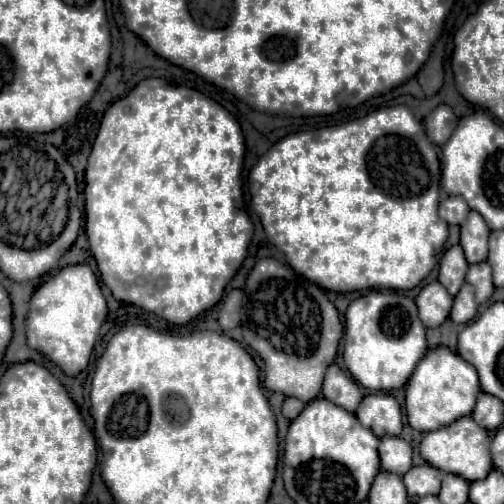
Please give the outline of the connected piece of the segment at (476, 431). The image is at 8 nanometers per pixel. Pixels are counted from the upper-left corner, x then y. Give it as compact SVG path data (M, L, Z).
M460 417L448 427L442 427L438 431L426 433L426 437L420 443L420 455L436 469L444 473L456 473L464 477L466 481L478 481L484 479L492 471L492 459L490 459L490 437L486 429L480 429L472 417Z

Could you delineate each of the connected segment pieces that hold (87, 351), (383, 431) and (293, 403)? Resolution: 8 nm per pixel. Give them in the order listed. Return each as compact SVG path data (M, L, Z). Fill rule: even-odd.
M88 265L64 267L34 293L26 317L28 345L48 357L66 375L78 375L86 369L98 331L106 321L108 307L98 277Z
M388 393L366 395L356 411L358 421L372 429L378 437L402 433L402 409L398 401Z
M288 397L284 401L284 405L282 405L282 415L292 421L292 419L296 419L302 413L302 409L304 409L304 403L302 401L296 401L294 397Z

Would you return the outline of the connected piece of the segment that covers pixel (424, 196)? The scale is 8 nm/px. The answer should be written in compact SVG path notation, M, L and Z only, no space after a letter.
M406 105L386 107L378 109L362 119L354 119L336 127L324 127L318 131L304 131L288 135L274 143L268 153L264 153L254 169L254 211L258 213L264 231L270 243L284 253L288 265L296 269L296 273L308 277L312 283L320 285L322 289L336 291L336 293L352 293L358 289L394 289L394 291L406 291L416 287L438 263L440 253L444 251L444 243L448 239L448 225L440 223L438 217L438 187L440 187L440 159L436 153L436 147L428 141L422 125L414 119L412 111Z

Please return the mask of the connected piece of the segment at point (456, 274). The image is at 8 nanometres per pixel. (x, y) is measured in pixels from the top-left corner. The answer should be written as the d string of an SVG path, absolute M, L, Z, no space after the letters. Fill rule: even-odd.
M452 245L440 259L438 281L448 289L448 293L456 295L464 283L464 275L468 269L468 261L460 245Z

